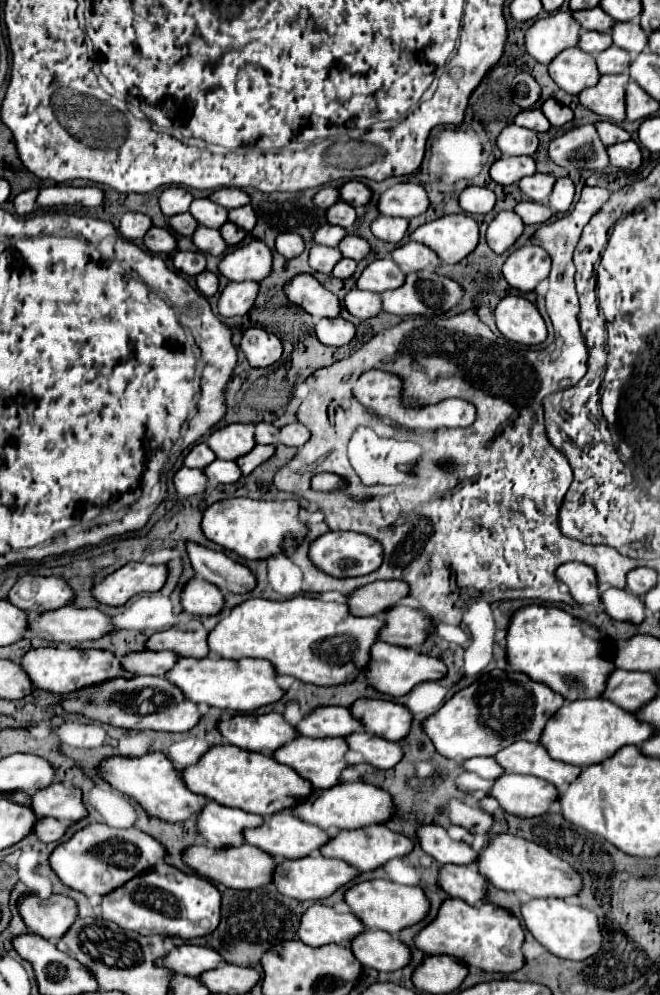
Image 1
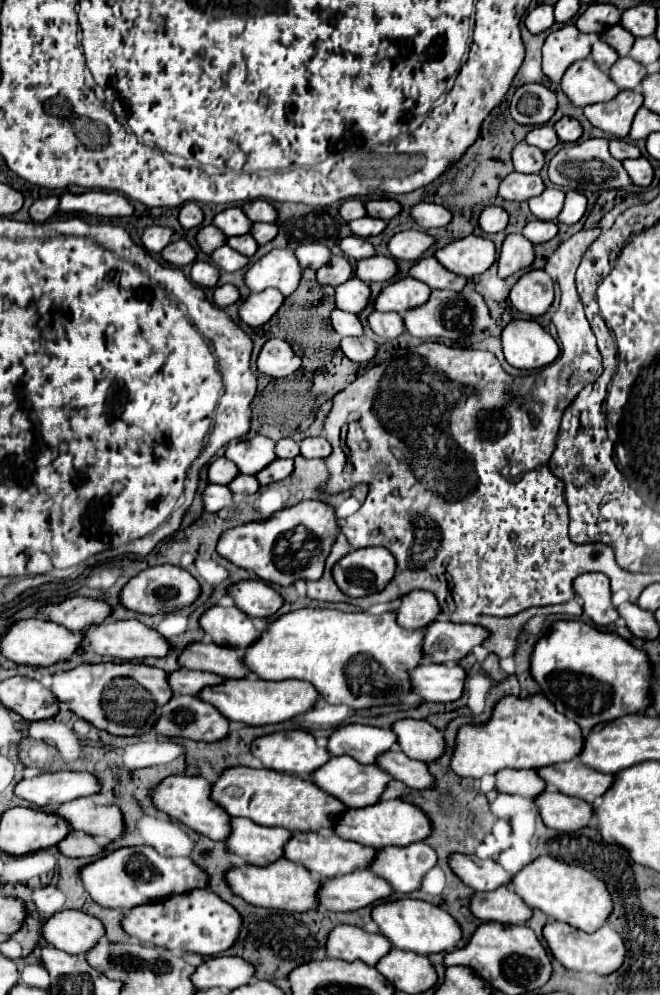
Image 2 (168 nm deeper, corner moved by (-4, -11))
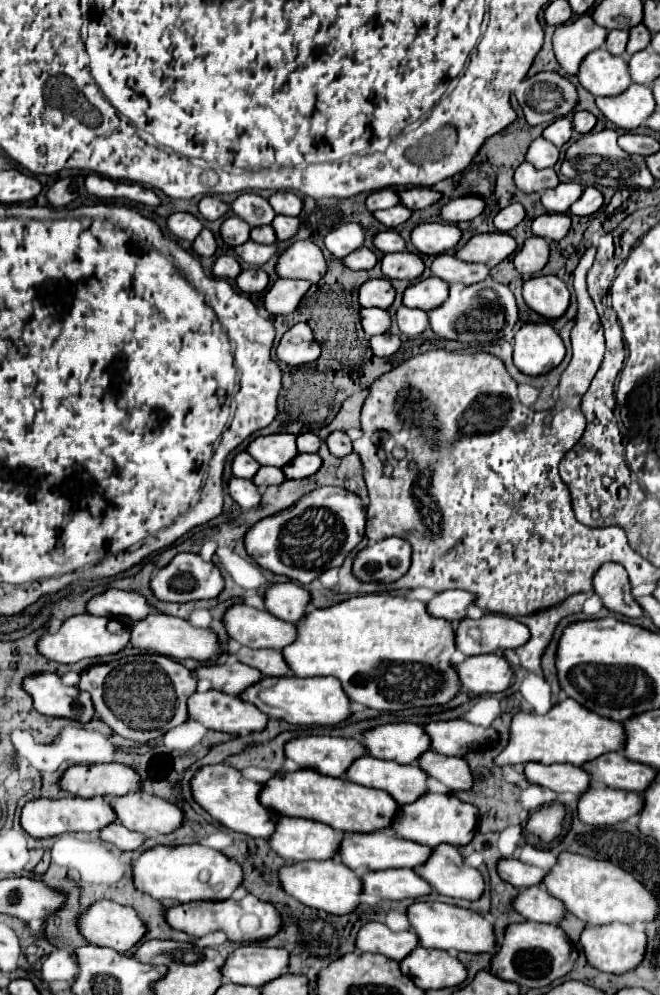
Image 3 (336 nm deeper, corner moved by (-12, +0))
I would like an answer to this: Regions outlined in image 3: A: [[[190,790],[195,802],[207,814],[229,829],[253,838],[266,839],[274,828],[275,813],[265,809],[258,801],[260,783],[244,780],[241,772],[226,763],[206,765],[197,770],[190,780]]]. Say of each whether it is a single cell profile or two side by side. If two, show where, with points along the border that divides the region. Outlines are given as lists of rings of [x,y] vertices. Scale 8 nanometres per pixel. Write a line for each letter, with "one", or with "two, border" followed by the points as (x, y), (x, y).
A: one

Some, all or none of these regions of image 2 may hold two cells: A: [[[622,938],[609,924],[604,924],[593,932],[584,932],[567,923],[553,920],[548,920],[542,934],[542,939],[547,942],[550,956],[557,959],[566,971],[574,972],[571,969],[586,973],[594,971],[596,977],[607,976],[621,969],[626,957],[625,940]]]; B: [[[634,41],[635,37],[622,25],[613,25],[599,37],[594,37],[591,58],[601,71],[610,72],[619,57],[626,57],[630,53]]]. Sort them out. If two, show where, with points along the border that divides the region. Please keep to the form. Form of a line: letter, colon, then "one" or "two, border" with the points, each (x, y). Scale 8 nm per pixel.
A: one
B: two, border (597, 37), (605, 41), (619, 56)

